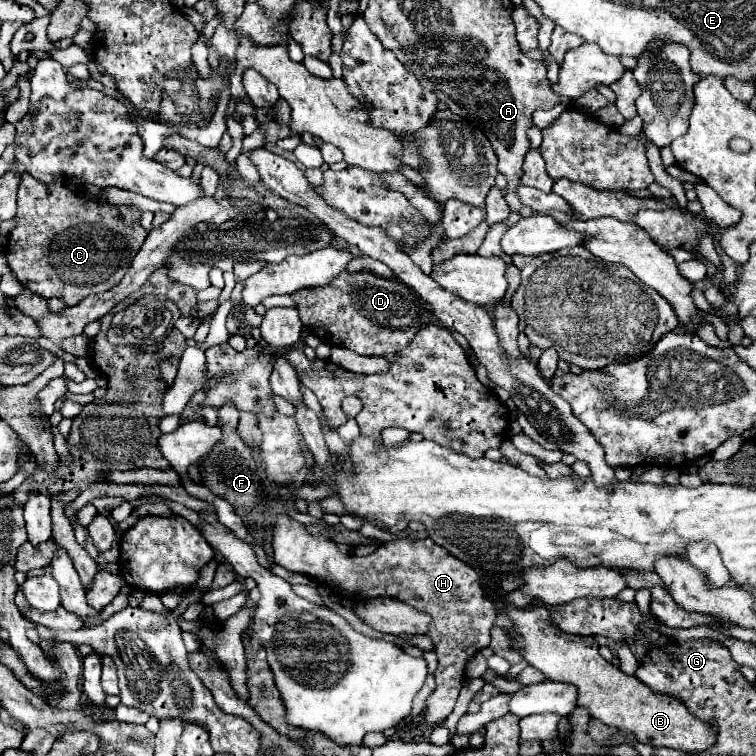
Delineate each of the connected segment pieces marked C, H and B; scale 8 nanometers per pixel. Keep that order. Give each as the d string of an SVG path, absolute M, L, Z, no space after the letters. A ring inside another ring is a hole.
M22 175L18 187L16 227L6 245L6 259L18 281L44 299L60 299L68 307L86 295L112 289L136 255L134 243L144 243L146 229L120 221L120 211L88 193L74 193L62 183L42 183Z
M278 515L276 517L276 527L274 527L274 563L282 565L288 571L294 573L304 573L316 579L318 583L326 585L332 589L332 593L346 597L350 601L366 601L374 597L394 597L418 611L424 611L432 617L431 627L428 637L434 643L434 653L438 655L438 667L434 671L436 679L436 689L434 693L426 699L426 709L424 709L424 721L426 725L440 725L446 721L446 717L452 713L454 703L458 699L458 693L462 689L464 681L464 665L468 659L472 659L476 653L480 653L484 647L490 643L490 629L496 619L496 607L485 595L480 582L480 574L477 569L472 569L458 557L450 555L444 547L436 545L430 537L428 539L396 539L390 543L380 545L372 555L358 557L352 553L342 553L336 543L324 539L324 537L312 537L310 533L304 533L304 527L294 521L288 515Z
M536 603L528 609L506 605L506 613L516 625L516 629L510 631L510 639L518 649L522 649L522 657L532 667L540 669L546 679L576 685L580 691L578 707L586 707L592 717L610 727L630 729L640 743L648 743L652 747L700 753L716 743L716 727L712 723L696 719L680 699L664 693L654 693L634 675L626 675L602 659L598 655L598 643L592 637L564 635L560 629L554 629L544 605Z

